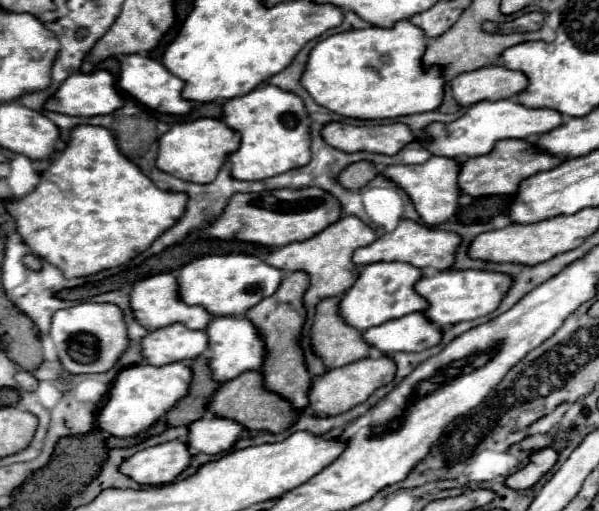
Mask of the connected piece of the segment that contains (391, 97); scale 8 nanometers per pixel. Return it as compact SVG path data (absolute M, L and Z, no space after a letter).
M399 20L393 28L371 26L333 34L311 50L303 86L317 104L347 118L385 120L437 110L443 102L445 80L441 66L423 68L427 40L427 34L409 20Z

